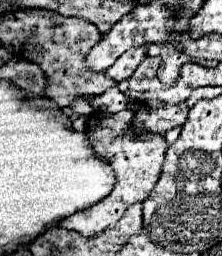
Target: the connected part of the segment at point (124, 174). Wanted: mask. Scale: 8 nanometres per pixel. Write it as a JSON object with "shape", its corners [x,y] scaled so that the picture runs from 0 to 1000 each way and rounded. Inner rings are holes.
{"shape":[[[595,430],[477,445],[473,457],[450,465],[446,484],[441,453],[468,453],[468,445],[450,445],[450,438],[405,445],[387,523],[414,578],[432,586],[432,602],[514,656],[523,719],[514,719],[505,750],[459,789],[441,789],[423,813],[396,813],[378,828],[342,828],[342,836],[288,852],[261,875],[270,891],[342,898],[369,922],[432,922],[441,906],[477,898],[495,875],[523,875],[559,844],[577,805],[595,805],[613,789],[649,789],[649,773],[667,773],[667,758],[685,750],[685,734],[694,734],[694,719],[721,688],[721,656],[730,656],[730,633],[739,633],[739,594],[757,578],[739,531],[721,531],[721,523],[604,535],[604,516],[586,500],[604,465]]]}

